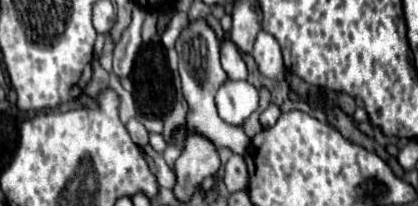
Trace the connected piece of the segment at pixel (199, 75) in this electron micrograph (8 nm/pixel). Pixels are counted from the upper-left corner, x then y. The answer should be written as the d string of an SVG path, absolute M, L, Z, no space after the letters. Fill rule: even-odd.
M203 18L189 22L189 26L183 28L183 32L179 34L179 38L175 42L175 50L179 54L179 74L181 74L181 82L183 82L183 96L189 104L185 130L187 130L187 136L197 132L197 134L207 136L217 148L227 146L235 154L245 154L245 148L249 146L249 138L245 136L245 132L241 128L233 128L231 124L225 124L217 116L217 108L215 108L215 92L227 80L227 74L219 62L219 46L221 44L219 44L215 32Z

